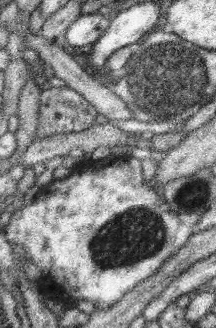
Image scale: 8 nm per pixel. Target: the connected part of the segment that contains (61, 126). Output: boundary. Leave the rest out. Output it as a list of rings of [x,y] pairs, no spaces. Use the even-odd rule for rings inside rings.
[[[67,86],[42,90],[37,106],[35,139],[83,131],[91,127],[96,115],[92,105]]]

